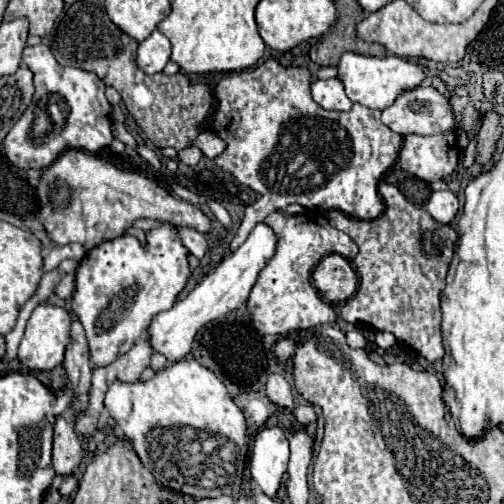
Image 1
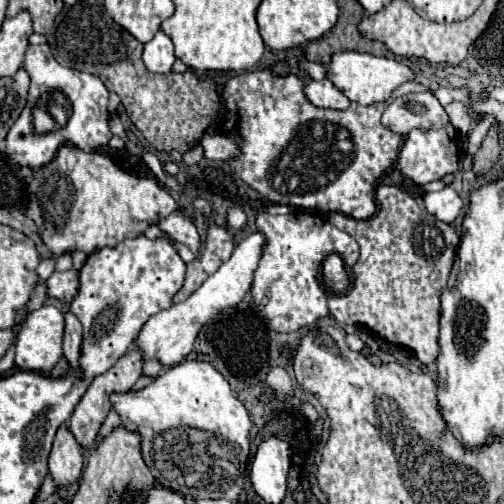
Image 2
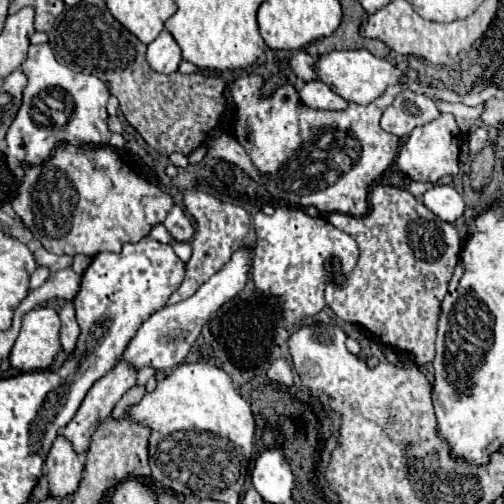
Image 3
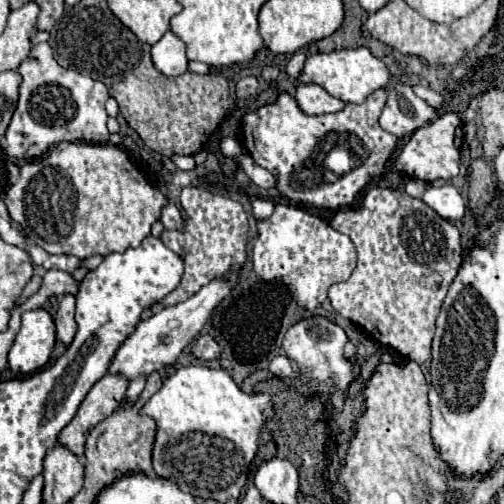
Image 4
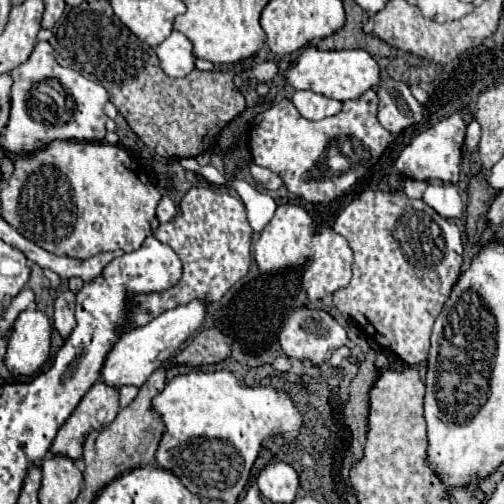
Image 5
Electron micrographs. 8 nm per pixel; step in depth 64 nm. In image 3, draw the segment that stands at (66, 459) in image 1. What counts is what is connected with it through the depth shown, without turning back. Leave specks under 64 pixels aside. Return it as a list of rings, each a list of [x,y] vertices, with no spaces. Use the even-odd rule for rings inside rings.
[[[58,436],[46,456],[44,470],[50,496],[62,500],[78,490],[84,466],[78,460],[78,454],[72,450],[72,444],[66,438]]]

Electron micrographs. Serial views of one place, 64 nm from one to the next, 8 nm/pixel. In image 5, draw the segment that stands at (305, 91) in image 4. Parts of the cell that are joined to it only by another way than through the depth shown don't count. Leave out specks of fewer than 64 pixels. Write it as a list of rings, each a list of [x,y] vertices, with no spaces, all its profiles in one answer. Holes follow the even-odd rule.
[[[310,90],[294,92],[292,102],[298,108],[298,112],[308,120],[322,120],[322,118],[334,116],[334,114],[338,114],[342,110],[342,102],[326,98],[322,94],[310,92]]]

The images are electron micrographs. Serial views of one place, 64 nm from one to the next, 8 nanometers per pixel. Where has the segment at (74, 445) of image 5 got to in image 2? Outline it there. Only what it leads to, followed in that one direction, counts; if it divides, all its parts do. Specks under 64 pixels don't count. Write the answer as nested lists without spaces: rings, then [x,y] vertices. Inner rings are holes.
[[[130,350],[130,352],[126,352],[106,374],[100,374],[100,376],[96,376],[96,378],[92,380],[90,388],[88,388],[86,394],[82,396],[80,404],[76,406],[76,410],[74,410],[74,414],[72,414],[70,422],[68,422],[68,430],[74,434],[76,442],[78,442],[82,448],[88,448],[88,446],[96,440],[98,430],[100,430],[102,422],[106,420],[106,414],[108,414],[110,408],[112,408],[110,396],[116,394],[116,392],[128,392],[128,390],[136,384],[136,380],[140,378],[140,374],[142,374],[142,358],[140,358],[140,352]]]

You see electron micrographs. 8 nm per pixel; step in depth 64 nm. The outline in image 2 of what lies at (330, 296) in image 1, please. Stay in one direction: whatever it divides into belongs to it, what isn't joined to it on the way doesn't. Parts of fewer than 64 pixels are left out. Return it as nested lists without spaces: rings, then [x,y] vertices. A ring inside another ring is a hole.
[[[330,254],[324,260],[324,282],[332,292],[344,292],[348,288],[348,272],[338,254]]]

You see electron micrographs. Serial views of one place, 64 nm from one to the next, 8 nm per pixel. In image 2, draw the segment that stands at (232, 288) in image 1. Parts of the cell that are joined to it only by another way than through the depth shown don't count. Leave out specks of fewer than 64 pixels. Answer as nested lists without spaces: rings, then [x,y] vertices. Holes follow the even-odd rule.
[[[254,232],[252,236],[248,236],[234,248],[230,260],[226,260],[212,276],[208,276],[206,282],[192,296],[188,296],[180,304],[172,304],[170,308],[154,314],[144,324],[144,328],[140,330],[140,334],[134,342],[136,350],[142,354],[142,360],[158,360],[162,366],[180,364],[192,350],[200,328],[204,324],[208,324],[224,308],[236,306],[244,298],[244,294],[250,290],[252,274],[258,266],[260,254],[262,254],[262,244],[264,244],[264,236],[260,232]]]

